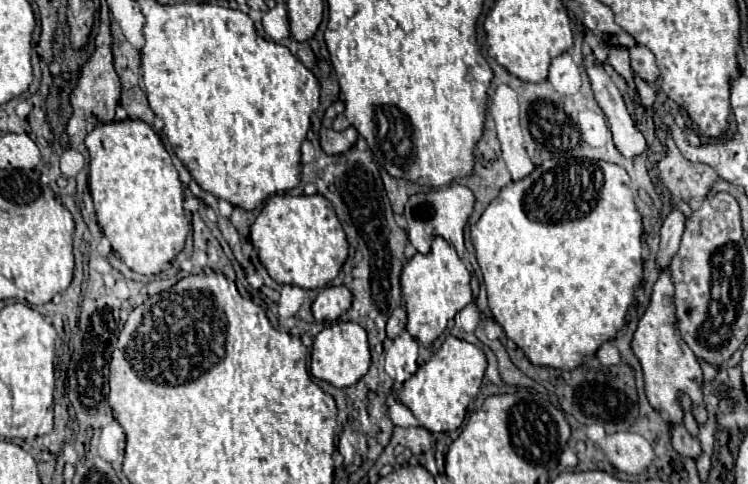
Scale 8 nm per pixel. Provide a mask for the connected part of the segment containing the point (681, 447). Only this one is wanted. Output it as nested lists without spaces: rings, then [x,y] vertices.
[[[671,424],[669,430],[671,430],[671,438],[673,438],[673,448],[675,448],[681,456],[697,458],[697,456],[701,454],[699,440],[693,438],[683,424]]]

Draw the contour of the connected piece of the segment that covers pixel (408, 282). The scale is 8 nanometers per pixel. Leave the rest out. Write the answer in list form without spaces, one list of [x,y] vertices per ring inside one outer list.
[[[437,236],[429,254],[417,252],[403,264],[401,294],[407,312],[407,332],[421,344],[431,346],[445,332],[449,320],[471,302],[471,274],[453,246]]]

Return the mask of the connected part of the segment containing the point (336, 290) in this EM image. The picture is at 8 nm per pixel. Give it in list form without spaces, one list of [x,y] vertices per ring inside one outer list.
[[[327,286],[319,290],[313,302],[313,316],[317,322],[333,322],[343,316],[353,302],[351,292],[345,286]]]

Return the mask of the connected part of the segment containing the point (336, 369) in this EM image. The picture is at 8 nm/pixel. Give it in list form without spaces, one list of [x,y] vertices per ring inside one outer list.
[[[339,322],[329,328],[323,328],[315,340],[311,350],[311,374],[319,380],[325,380],[337,388],[347,388],[359,382],[371,364],[371,352],[367,344],[367,332],[353,322]]]

